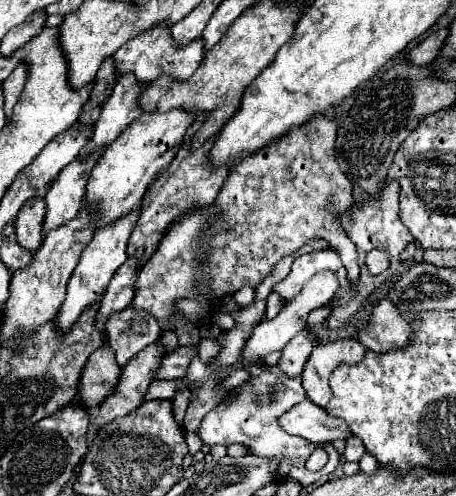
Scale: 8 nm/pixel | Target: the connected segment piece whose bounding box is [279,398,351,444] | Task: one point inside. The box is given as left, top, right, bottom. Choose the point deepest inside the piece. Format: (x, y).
(305, 419)

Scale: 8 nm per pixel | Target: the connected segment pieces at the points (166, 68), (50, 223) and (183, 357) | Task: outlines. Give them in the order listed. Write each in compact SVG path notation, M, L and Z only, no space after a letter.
M155 26L149 32L139 34L139 38L133 38L125 46L121 46L111 58L113 58L113 66L115 66L117 76L133 72L137 82L141 86L147 86L149 82L153 82L155 78L161 78L161 76L167 76L171 80L187 80L201 64L203 54L205 54L203 42L199 38L187 46L177 46L177 42L171 38L169 26Z
M103 150L93 152L91 158L85 162L71 162L65 166L57 180L51 184L49 192L45 194L45 204L47 204L47 214L43 220L43 232L49 232L57 226L67 224L77 216L77 212L83 206L83 196L85 196L85 182L87 174L91 172L91 166L99 158Z
M179 346L177 350L165 354L163 362L159 364L159 374L155 374L155 380L183 378L187 372L187 366L195 354L197 354L197 348L185 348L185 346Z

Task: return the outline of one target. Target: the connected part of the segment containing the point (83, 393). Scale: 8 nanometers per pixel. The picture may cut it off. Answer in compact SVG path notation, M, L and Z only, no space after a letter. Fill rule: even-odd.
M103 346L95 350L79 376L75 402L87 406L87 410L99 406L99 402L115 388L119 372L121 368L115 366L115 354L111 348Z

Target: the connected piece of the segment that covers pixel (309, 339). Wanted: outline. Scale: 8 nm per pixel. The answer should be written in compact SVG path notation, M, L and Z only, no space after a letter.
M299 332L295 338L291 338L291 342L287 342L287 346L281 350L281 358L277 362L279 370L287 376L287 378L295 378L303 372L303 366L313 350L313 346L317 344L315 336L309 336L309 332Z

